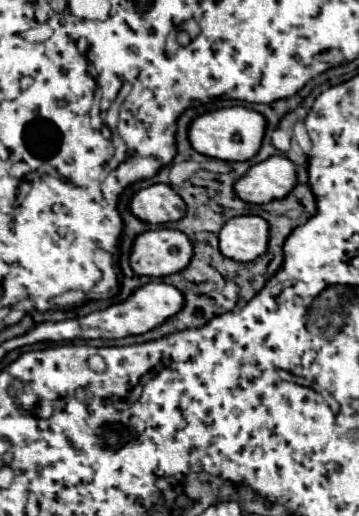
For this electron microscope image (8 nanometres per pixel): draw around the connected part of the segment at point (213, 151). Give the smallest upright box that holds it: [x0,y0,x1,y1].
[189,107,267,161]

